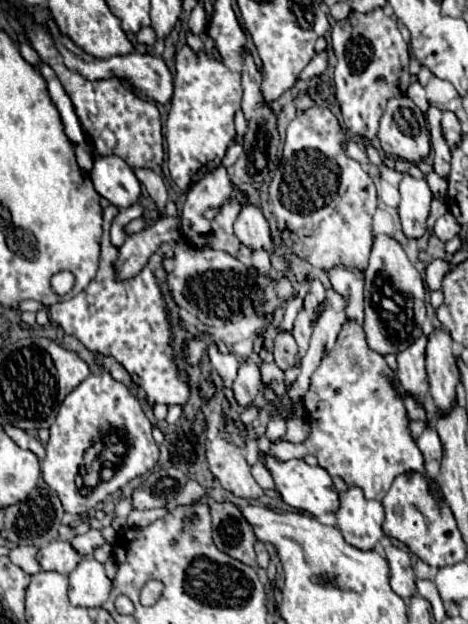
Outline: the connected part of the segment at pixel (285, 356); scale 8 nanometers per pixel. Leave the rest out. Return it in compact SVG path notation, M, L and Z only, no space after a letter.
M278 333L274 339L274 361L280 369L286 369L294 363L296 357L296 341L290 333Z

